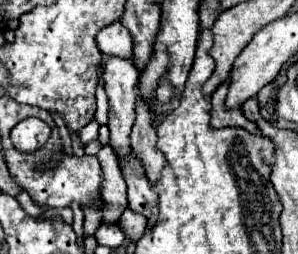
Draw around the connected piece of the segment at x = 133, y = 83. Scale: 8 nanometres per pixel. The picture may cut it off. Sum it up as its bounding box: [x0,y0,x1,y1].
[102,55,140,155]

